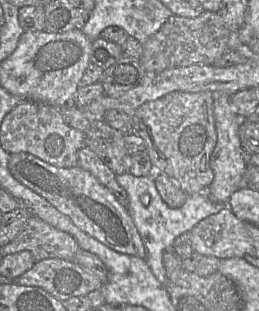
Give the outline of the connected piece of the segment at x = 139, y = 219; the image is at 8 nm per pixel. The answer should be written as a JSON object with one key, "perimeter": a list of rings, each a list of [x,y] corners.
{"perimeter":[[[125,172],[124,174],[120,174],[116,176],[116,180],[118,184],[126,191],[127,193],[127,205],[126,208],[134,221],[134,224],[142,238],[142,241],[146,248],[146,257],[145,261],[149,268],[151,269],[153,275],[156,279],[165,286],[166,288],[166,272],[163,265],[163,252],[165,248],[173,245],[174,240],[183,233],[189,232],[199,221],[202,219],[217,213],[221,210],[222,207],[228,205],[221,205],[213,202],[206,191],[187,195],[187,198],[184,204],[180,208],[171,208],[169,207],[161,198],[155,182],[153,180],[153,176],[134,176],[129,172]]]}

